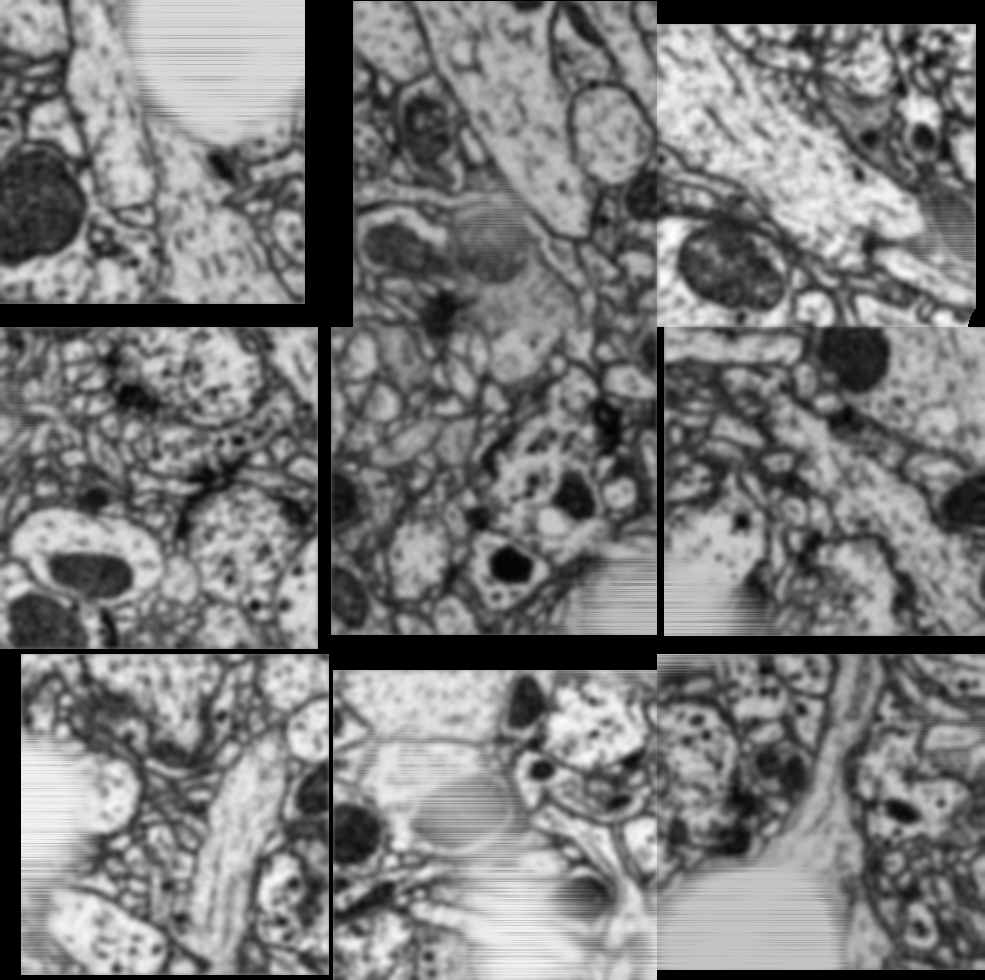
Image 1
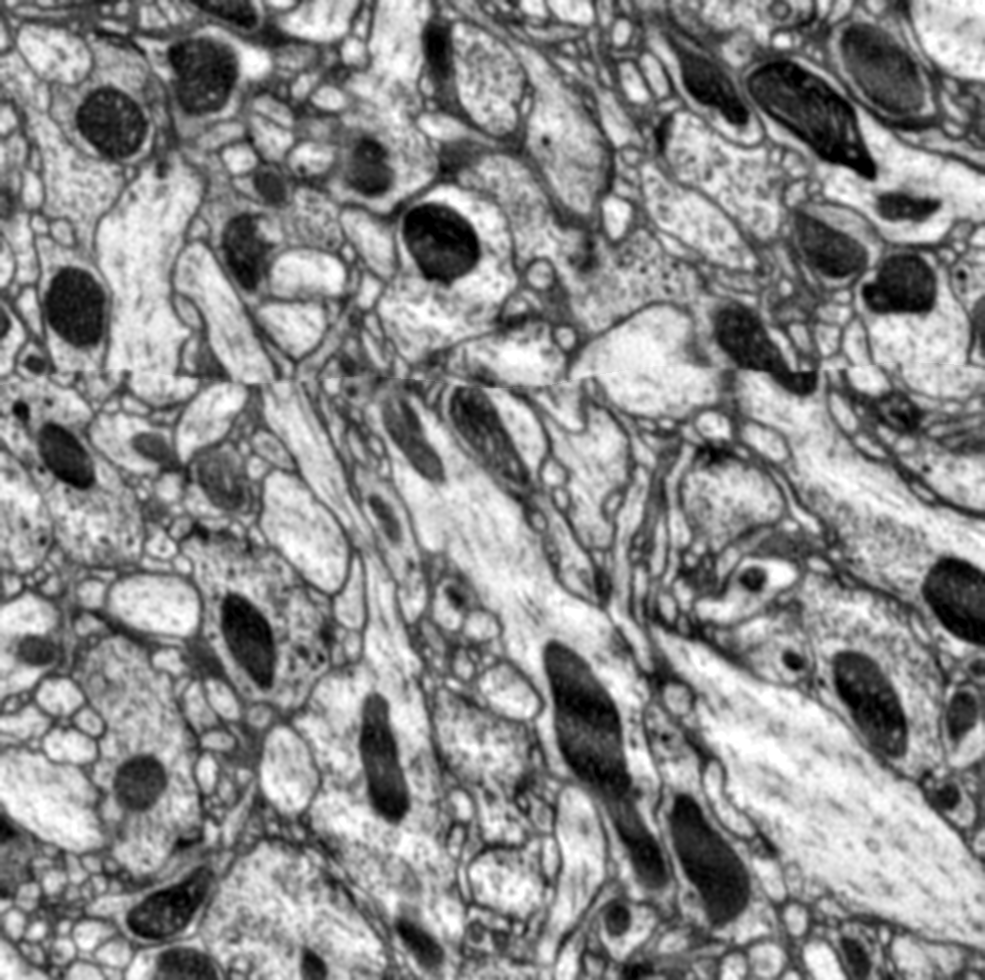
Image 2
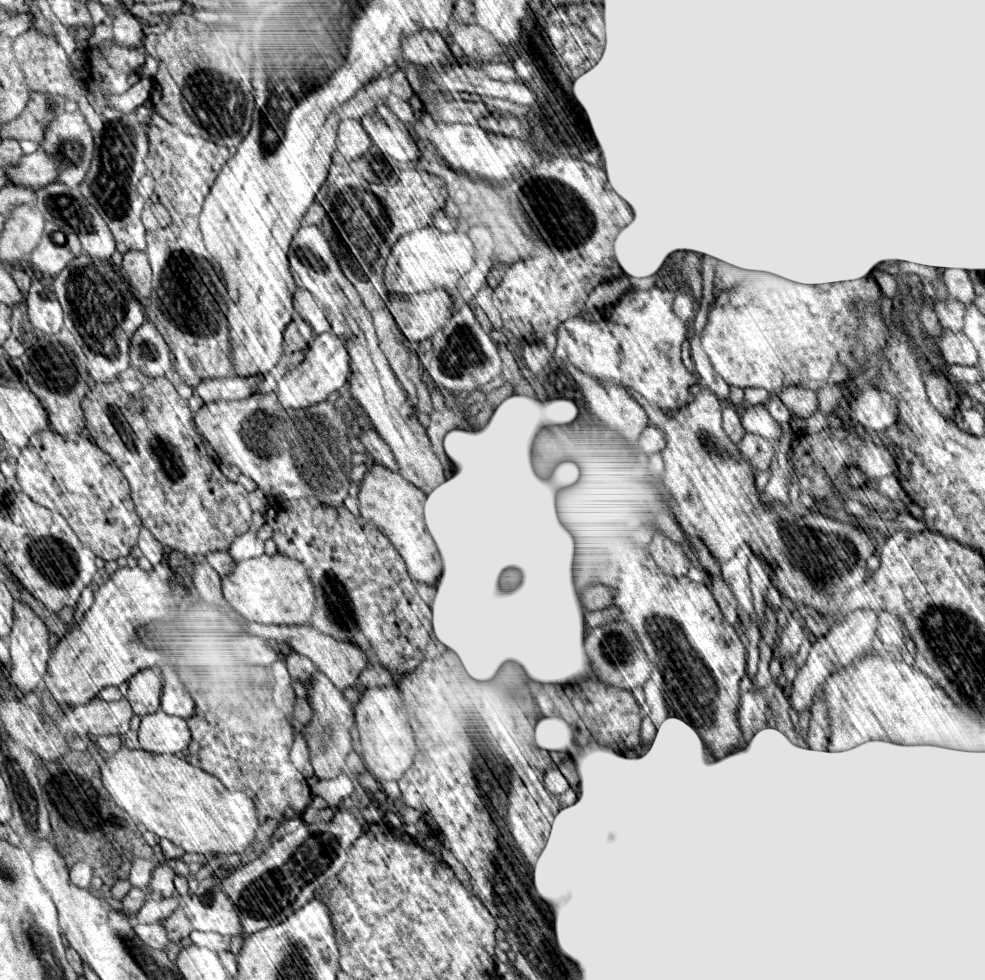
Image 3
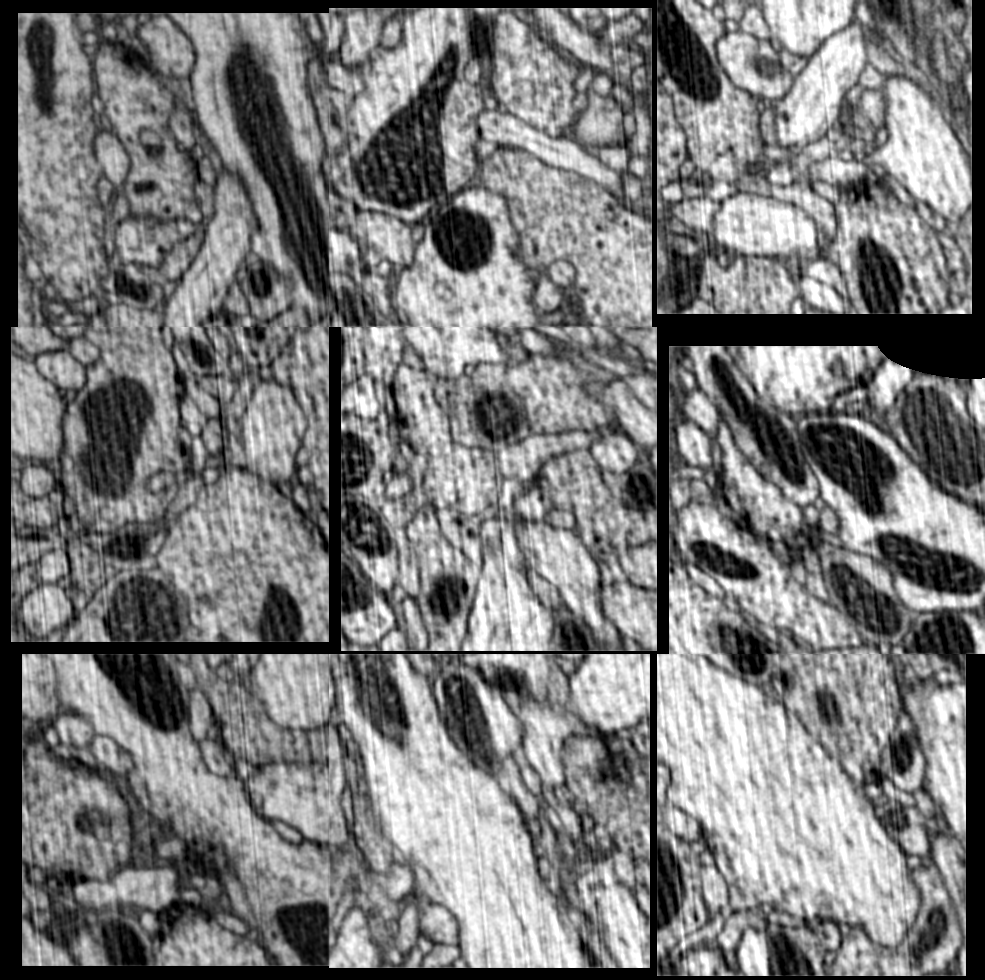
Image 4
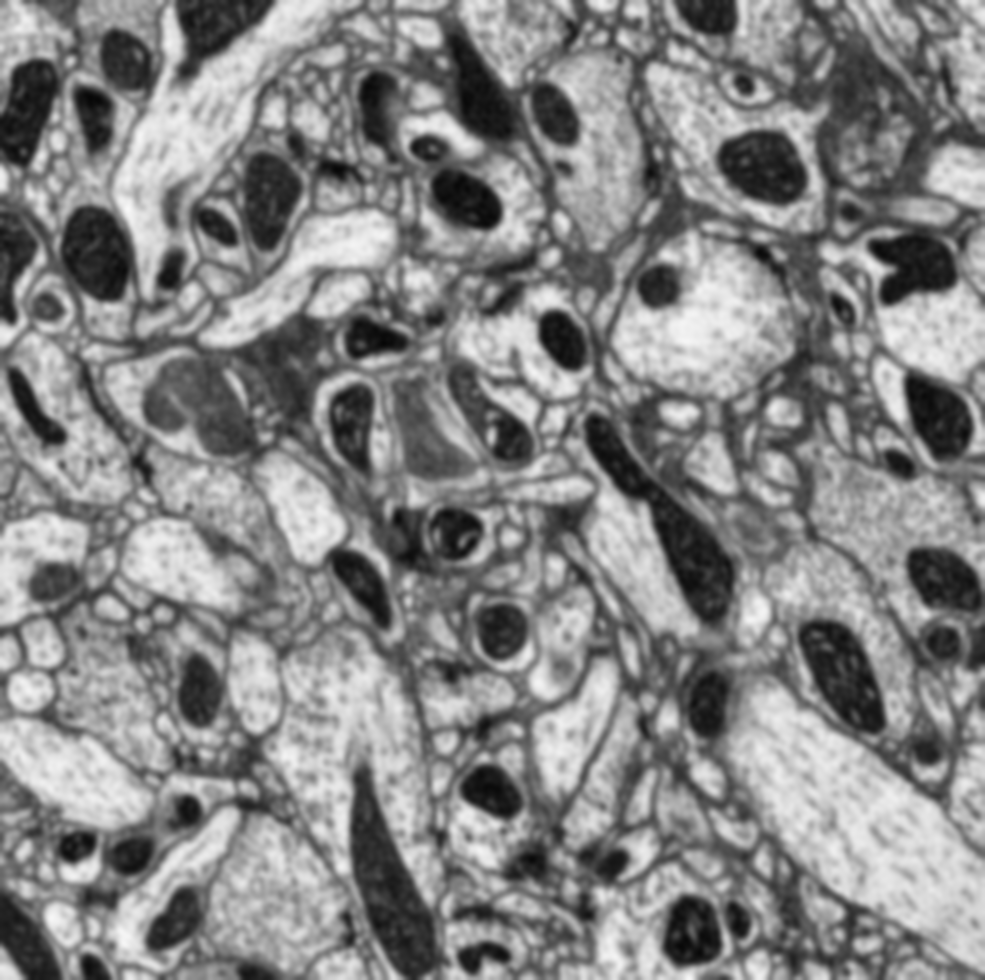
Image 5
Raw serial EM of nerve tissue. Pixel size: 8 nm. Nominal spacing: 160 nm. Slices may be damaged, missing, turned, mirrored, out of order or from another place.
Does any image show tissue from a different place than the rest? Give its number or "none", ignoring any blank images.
1

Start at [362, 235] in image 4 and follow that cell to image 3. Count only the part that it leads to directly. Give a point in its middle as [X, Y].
[477, 200]

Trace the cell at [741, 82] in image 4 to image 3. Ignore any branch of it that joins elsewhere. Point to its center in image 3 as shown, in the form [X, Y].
[294, 453]

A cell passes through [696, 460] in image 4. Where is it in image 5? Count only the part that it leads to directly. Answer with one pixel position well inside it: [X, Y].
[637, 11]

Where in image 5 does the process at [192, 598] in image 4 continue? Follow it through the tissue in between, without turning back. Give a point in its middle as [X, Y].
[276, 901]

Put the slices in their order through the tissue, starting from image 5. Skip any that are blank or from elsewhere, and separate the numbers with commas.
5, 3, 2, 4

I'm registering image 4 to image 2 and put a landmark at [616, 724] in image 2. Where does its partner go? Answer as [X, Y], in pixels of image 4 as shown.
[287, 84]

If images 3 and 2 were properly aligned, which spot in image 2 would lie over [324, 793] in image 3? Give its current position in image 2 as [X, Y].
[229, 815]

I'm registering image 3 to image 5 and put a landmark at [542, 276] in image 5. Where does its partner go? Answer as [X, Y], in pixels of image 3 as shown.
[649, 291]

